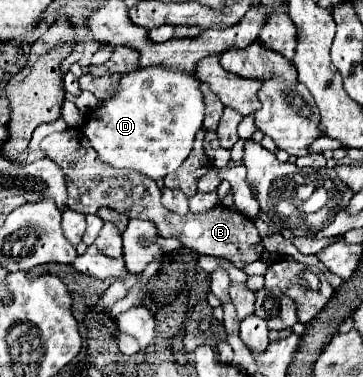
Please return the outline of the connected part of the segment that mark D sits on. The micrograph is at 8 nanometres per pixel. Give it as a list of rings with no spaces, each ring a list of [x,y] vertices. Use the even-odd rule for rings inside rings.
[[[156,65],[124,73],[114,87],[114,95],[102,99],[86,115],[82,133],[104,163],[116,169],[134,169],[150,179],[162,179],[184,163],[202,121],[200,81],[194,75]]]

